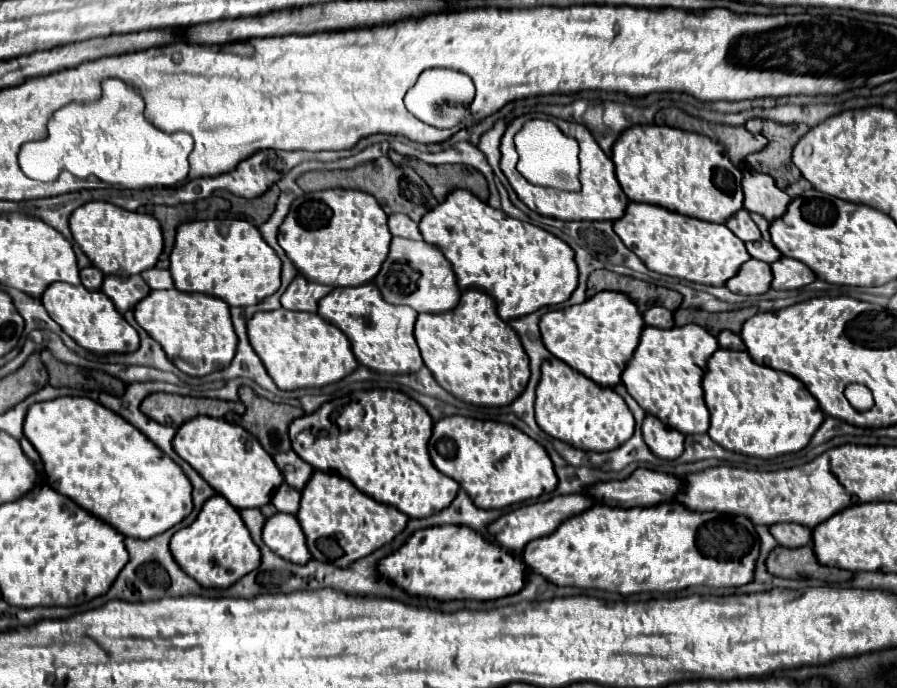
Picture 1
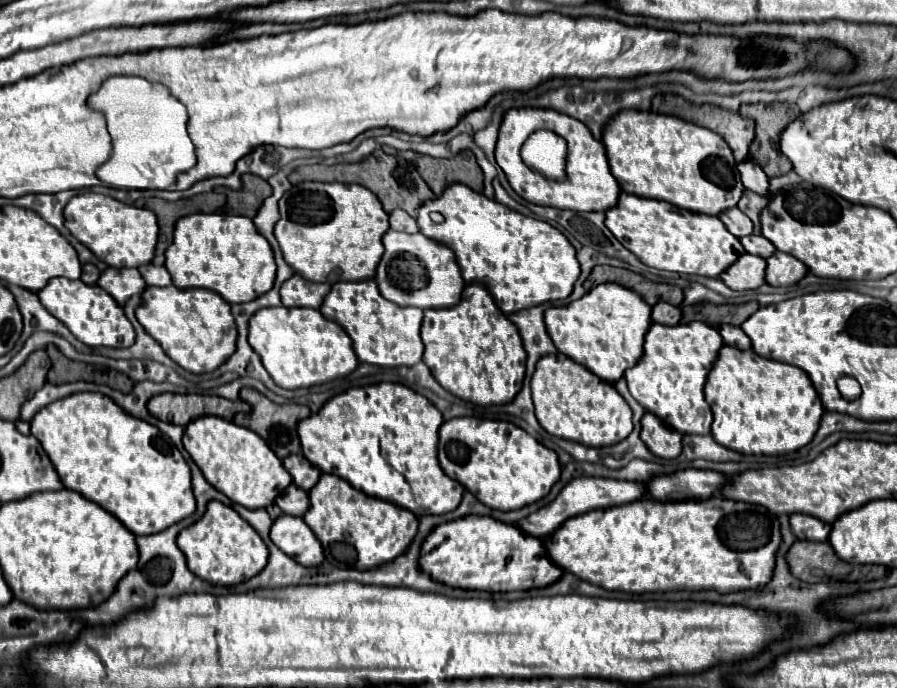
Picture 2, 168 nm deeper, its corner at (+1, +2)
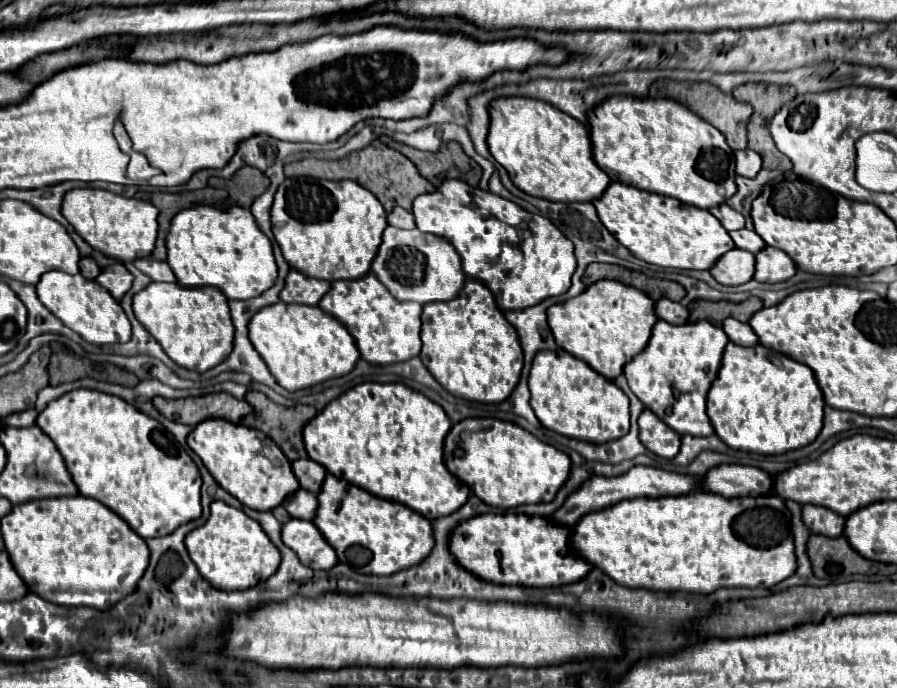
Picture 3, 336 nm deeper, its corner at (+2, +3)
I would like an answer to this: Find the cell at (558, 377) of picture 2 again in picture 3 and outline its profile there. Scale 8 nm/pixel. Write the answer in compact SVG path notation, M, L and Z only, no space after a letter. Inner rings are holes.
M562 348L544 350L534 356L528 386L532 392L532 410L548 430L596 444L616 440L630 430L626 394L612 380L604 378L584 360L574 358Z

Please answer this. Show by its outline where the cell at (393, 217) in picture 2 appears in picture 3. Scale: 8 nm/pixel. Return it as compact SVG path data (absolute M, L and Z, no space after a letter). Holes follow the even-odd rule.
M396 206L390 214L388 214L388 224L390 226L396 226L396 228L416 228L416 222L414 222L414 216L412 212Z

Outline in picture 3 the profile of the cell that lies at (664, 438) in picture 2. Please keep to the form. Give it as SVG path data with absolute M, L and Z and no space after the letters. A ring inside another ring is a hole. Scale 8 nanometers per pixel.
M644 410L638 418L640 442L654 454L662 458L674 458L680 450L680 434L670 430L656 414Z

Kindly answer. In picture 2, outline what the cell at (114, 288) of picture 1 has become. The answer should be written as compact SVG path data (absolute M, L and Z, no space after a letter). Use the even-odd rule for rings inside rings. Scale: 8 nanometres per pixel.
M107 267L97 285L101 289L105 289L121 307L137 293L143 293L143 289L147 287L143 277L139 275L137 269L111 269Z

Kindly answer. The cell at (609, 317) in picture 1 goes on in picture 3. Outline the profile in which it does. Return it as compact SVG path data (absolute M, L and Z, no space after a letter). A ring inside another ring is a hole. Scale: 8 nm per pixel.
M598 280L576 298L554 304L548 310L548 324L556 344L610 380L620 376L624 364L646 346L656 322L654 300L618 280Z

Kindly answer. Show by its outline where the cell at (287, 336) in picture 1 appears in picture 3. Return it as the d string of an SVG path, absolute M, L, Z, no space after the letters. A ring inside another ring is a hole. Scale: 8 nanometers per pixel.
M272 304L256 312L248 324L250 342L270 368L278 384L290 392L352 372L360 354L350 332L318 306Z

